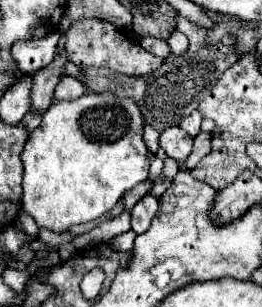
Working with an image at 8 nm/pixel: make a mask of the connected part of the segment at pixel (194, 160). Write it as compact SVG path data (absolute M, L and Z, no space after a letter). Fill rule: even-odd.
M198 133L198 135L194 137L194 149L192 149L192 153L188 155L188 159L186 159L186 167L188 167L188 169L194 169L194 167L198 165L198 161L200 161L208 151L210 151L210 135L208 135L208 133Z

